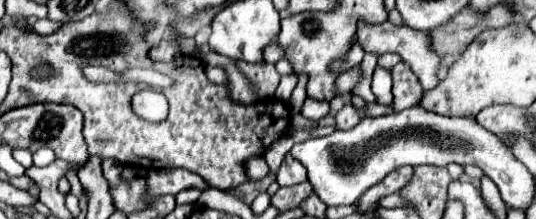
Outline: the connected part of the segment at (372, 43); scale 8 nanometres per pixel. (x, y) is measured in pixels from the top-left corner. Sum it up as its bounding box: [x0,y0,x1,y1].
[358,22,440,92]

